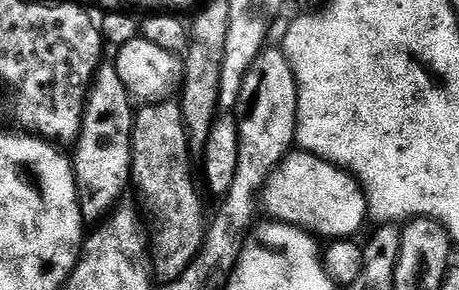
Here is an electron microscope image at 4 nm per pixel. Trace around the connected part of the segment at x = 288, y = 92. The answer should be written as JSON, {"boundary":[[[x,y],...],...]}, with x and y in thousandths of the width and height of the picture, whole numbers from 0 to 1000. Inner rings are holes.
{"boundary":[[[575,162],[529,272],[519,359],[521,559],[492,700],[538,703],[571,666],[593,593],[619,555],[645,493],[649,297],[614,162]]]}

